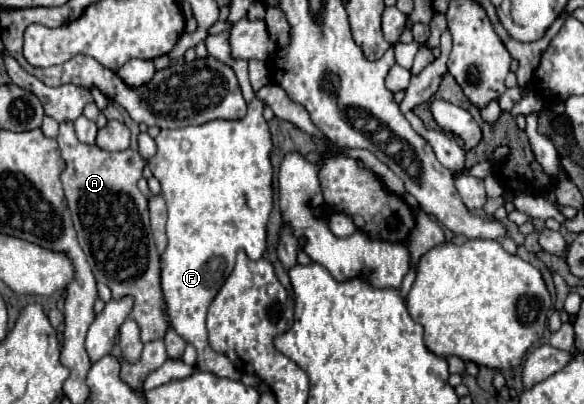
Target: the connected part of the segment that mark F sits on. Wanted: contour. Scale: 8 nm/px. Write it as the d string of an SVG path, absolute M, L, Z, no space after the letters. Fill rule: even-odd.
M255 96L249 102L247 116L241 120L211 120L199 126L185 126L179 130L161 130L155 138L157 154L149 158L149 168L153 176L161 182L161 194L167 202L169 220L167 220L167 250L161 256L161 288L167 302L167 314L171 326L177 334L195 346L197 350L197 368L209 370L221 378L239 380L241 372L229 362L227 356L221 356L209 348L205 314L231 274L235 266L235 256L239 250L245 250L251 260L259 260L267 246L267 220L273 210L273 166L271 166L271 134L263 118L263 102Z

